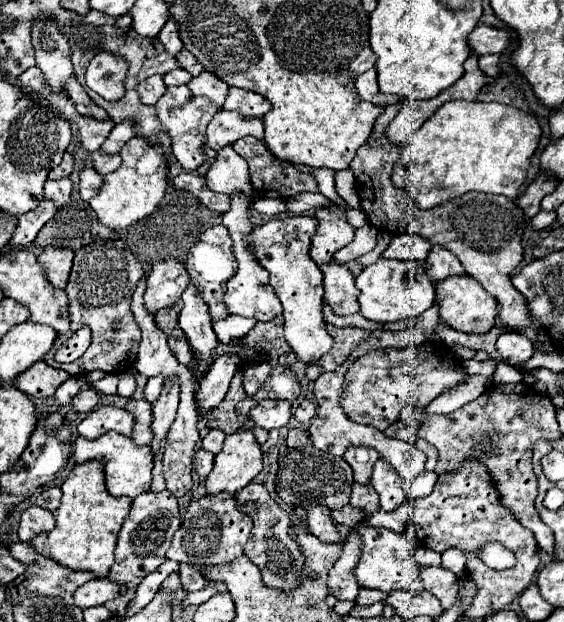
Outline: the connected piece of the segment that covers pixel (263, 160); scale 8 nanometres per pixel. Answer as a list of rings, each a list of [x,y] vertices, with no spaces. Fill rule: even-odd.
[[[244,136],[244,138],[236,140],[236,144],[232,144],[232,148],[248,162],[248,166],[250,166],[250,182],[252,182],[252,188],[254,188],[256,196],[290,198],[290,196],[300,194],[300,192],[318,192],[316,180],[310,174],[300,172],[296,166],[282,166],[280,162],[276,162],[276,158],[268,152],[268,148],[266,148],[266,144],[262,140],[256,140],[252,136]]]

